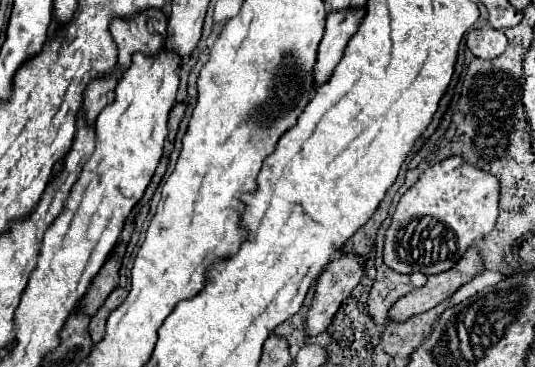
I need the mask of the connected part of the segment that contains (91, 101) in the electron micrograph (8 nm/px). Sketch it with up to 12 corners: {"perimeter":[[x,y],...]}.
{"perimeter":[[114,73],[86,87],[82,109],[88,127],[114,101]]}

